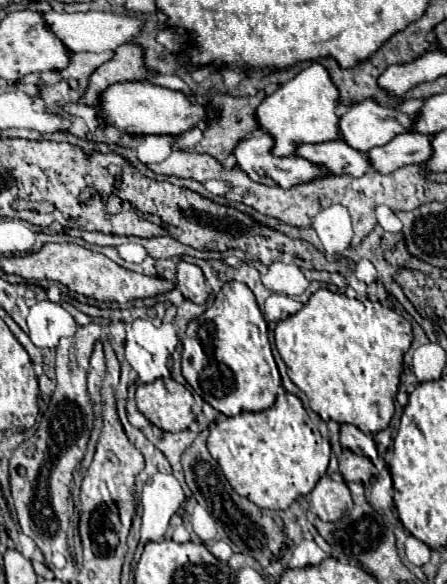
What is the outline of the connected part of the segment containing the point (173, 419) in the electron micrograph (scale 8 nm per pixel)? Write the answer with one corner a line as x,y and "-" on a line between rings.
159,378
155,382
141,384
137,388
135,402
139,412
165,432
181,432
195,420
193,394
173,378
171,382

